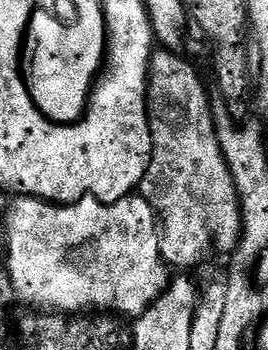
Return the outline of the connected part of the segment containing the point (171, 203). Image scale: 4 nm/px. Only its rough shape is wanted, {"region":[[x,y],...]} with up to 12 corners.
{"region":[[150,60],[154,154],[140,194],[162,258],[242,239],[242,199],[202,76]]}

